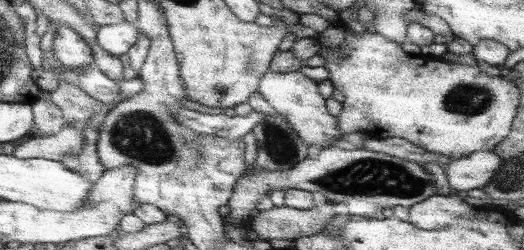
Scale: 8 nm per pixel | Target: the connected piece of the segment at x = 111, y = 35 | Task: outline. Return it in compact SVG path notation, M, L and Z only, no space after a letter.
M123 21L99 26L95 40L104 51L120 58L136 43L139 33L135 24Z

